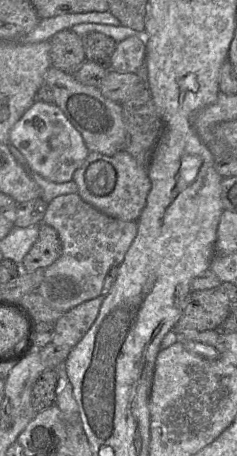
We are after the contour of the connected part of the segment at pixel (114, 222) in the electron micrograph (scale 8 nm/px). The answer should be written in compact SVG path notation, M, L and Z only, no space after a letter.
M77 193L61 195L49 202L41 223L57 231L62 253L52 265L43 269L43 279L36 292L60 313L102 294L108 272L123 262L138 231L136 221L107 216L84 202Z

